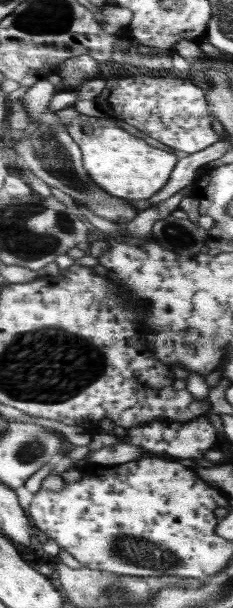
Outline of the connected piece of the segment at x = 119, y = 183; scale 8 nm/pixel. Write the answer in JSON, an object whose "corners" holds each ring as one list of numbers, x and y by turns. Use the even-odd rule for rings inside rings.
{"corners":[[73,104,56,112,56,116,68,126,68,135,81,150,86,173,102,190,118,198,146,200,166,186,179,160,174,153,150,146,111,120,90,118,77,109]]}

